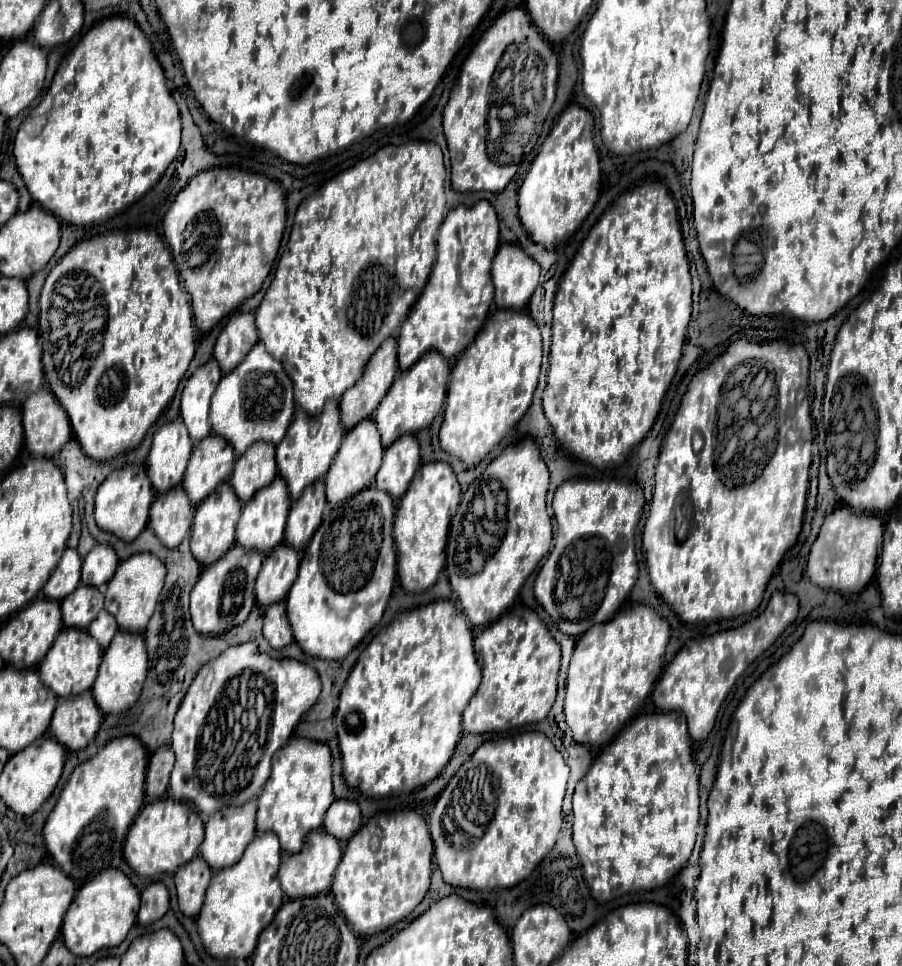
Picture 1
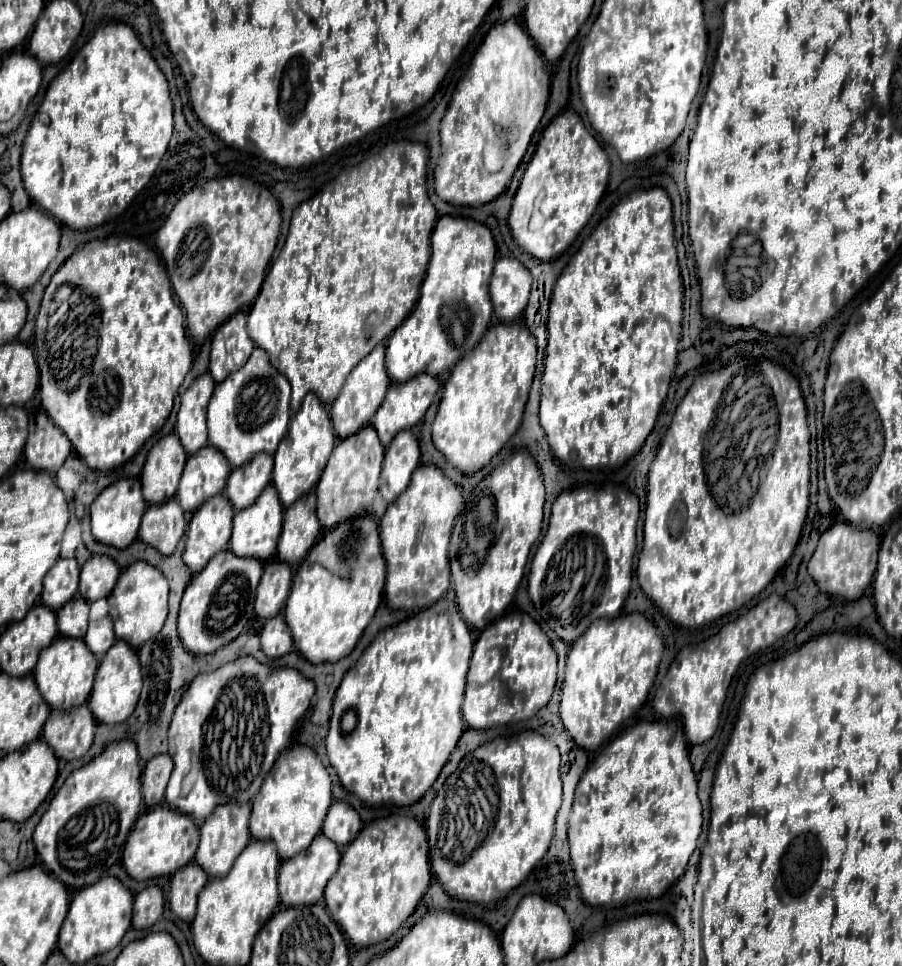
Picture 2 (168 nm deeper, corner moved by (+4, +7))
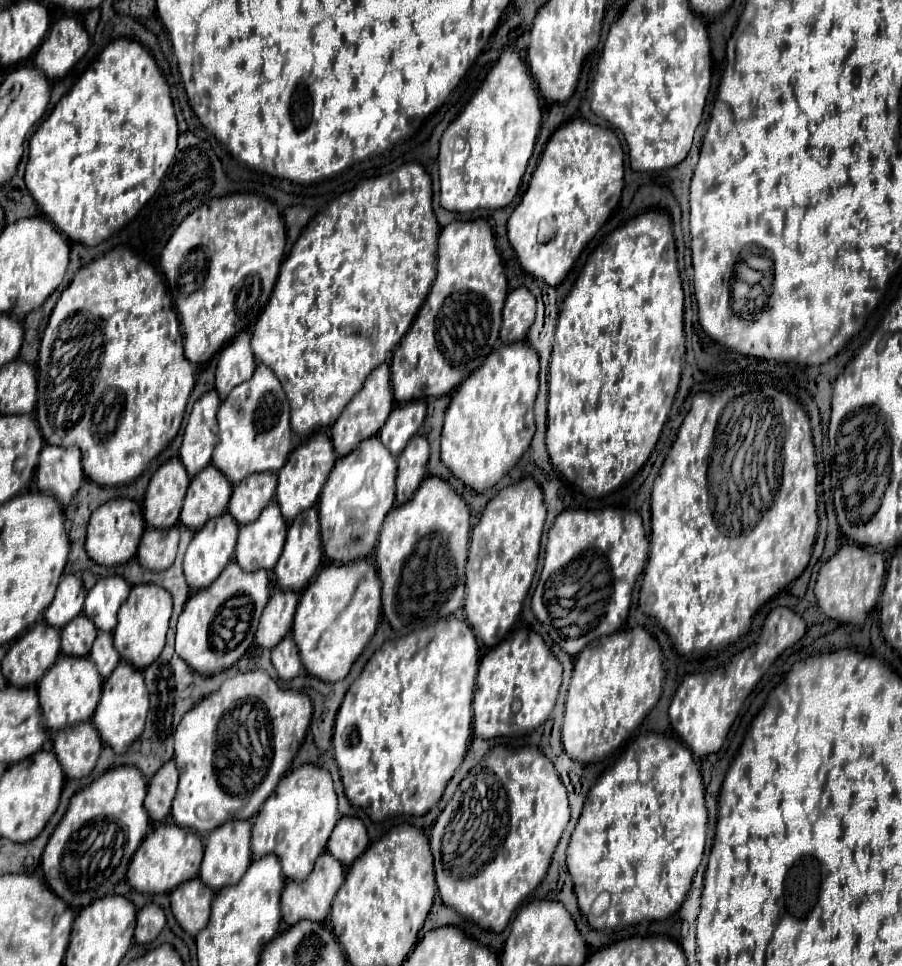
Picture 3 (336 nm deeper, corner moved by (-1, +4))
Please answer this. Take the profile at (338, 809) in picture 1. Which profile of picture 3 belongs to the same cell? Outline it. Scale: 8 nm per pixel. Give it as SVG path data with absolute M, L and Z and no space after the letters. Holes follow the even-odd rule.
M341 817L335 825L327 851L335 855L345 867L349 867L369 845L367 829L357 817Z

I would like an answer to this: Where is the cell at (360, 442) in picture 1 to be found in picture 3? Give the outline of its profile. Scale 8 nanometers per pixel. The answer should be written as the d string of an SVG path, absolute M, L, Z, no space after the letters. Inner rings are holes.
M377 435L359 443L351 455L337 459L335 471L327 477L319 497L321 539L329 561L349 563L371 553L377 543L379 529L395 503L395 475L397 457L391 455L383 443L379 443Z

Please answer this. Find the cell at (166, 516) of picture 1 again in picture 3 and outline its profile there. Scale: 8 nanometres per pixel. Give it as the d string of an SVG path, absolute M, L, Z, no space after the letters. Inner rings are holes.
M177 525L171 529L147 527L143 533L143 539L139 543L139 551L137 551L139 563L153 571L167 569L175 561L179 533L181 531Z

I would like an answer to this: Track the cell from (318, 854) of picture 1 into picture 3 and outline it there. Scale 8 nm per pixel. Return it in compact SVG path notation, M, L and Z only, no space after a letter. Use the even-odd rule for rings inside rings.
M323 851L323 855L319 855L319 859L315 861L311 875L303 883L291 883L291 879L287 879L283 895L281 895L281 913L283 913L285 923L295 925L301 919L323 921L331 909L331 901L335 893L343 885L343 879L345 879L343 863L339 863L339 859L335 859L329 851Z

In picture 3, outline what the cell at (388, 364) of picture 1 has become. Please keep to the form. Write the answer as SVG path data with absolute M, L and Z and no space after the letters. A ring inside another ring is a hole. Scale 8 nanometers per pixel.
M381 363L379 367L375 367L375 371L371 371L371 375L367 377L367 383L363 383L361 391L351 399L351 403L347 403L347 407L343 409L339 419L331 425L331 439L333 439L333 447L335 447L337 455L347 455L363 439L377 435L379 429L383 427L383 423L387 421L393 405L395 405L395 399L391 395L389 365Z

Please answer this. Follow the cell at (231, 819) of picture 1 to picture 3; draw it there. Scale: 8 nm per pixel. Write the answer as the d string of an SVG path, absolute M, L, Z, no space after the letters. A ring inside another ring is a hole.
M233 819L231 823L223 823L223 827L217 827L215 831L209 833L209 839L205 845L205 857L199 871L199 877L205 885L219 891L227 885L235 885L243 877L243 873L247 871L247 865L251 863L251 827L253 827L251 819L245 819L245 821Z

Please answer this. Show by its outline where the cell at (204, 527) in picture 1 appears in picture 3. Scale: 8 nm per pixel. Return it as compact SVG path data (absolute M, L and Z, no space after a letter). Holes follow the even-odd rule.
M223 513L215 519L209 519L199 531L195 531L187 553L185 553L185 579L189 583L189 587L193 591L199 591L203 587L209 587L217 575L223 571L223 567L233 559L233 551L235 551L235 541L237 541L237 533L239 533L239 525L235 523L235 519L231 519L231 515Z

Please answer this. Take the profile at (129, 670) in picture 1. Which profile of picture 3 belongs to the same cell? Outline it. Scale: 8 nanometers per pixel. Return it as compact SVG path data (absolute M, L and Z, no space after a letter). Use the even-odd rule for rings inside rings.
M121 659L119 667L115 667L115 671L111 673L111 679L105 679L103 683L103 695L93 713L91 723L95 723L95 729L99 731L103 743L111 745L115 753L123 753L143 733L147 711L149 711L149 695L143 683L143 673L135 671L131 663L123 663Z

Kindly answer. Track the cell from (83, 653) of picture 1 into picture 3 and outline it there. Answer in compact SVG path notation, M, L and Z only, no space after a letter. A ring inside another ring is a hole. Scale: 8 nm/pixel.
M61 653L59 663L55 663L55 667L51 667L51 671L47 671L47 675L43 675L43 679L37 683L39 703L45 715L45 727L49 731L59 731L79 721L89 721L99 703L101 685L103 677L99 675L99 671L95 671L95 663L91 663L89 657Z

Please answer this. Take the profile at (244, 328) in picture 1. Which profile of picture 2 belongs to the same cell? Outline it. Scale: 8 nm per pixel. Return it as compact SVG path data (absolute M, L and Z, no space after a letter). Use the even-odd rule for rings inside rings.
M238 312L228 322L224 322L212 336L212 354L208 372L214 376L214 382L220 384L246 364L250 352L254 350L254 342L246 332L246 316Z

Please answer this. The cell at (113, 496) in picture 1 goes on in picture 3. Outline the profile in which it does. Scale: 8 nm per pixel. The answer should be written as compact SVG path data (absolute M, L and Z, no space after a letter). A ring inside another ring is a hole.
M121 497L111 499L101 507L97 507L91 515L91 521L87 527L87 545L85 545L87 555L101 565L125 563L131 557L135 557L143 531L145 531L145 523L143 523L141 503L137 503L135 499L121 499Z

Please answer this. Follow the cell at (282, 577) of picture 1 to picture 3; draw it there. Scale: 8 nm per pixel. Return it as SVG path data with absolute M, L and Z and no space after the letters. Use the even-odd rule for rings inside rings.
M273 587L271 599L263 609L263 615L259 619L259 627L255 633L255 639L261 647L273 649L287 635L293 623L297 601L299 601L299 595L295 595L295 591L279 591L279 587Z

